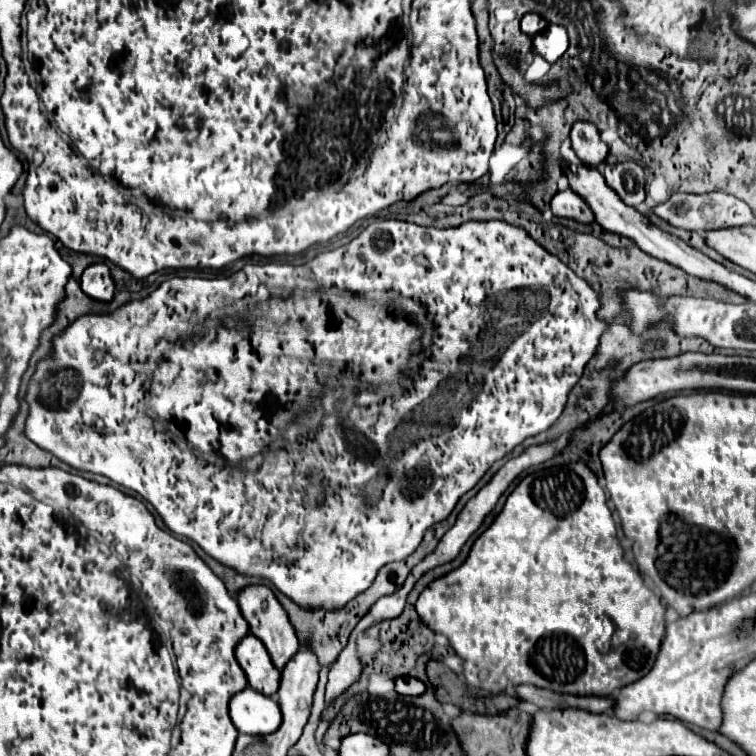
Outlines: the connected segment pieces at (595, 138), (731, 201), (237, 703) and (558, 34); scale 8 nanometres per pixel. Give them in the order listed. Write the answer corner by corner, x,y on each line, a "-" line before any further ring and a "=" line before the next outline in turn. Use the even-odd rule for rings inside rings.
575,122
571,130
571,142
577,158
589,168
597,168
607,158
607,144
599,138
599,132
589,122
=
677,192
677,194
671,194
671,198
667,202
655,206
653,214
659,216
661,220
669,222
671,226
685,228
685,230
697,230
697,232
755,224
751,208
743,200
723,194
723,192
709,192
709,194
681,194
681,192
=
245,688
243,692
231,698
231,720
243,734
267,736
275,732
281,724
279,704
269,696
255,692
253,688
=
551,24
547,26
543,32
539,32
535,38
533,38
533,48
537,54
541,54
549,64
557,62
565,50
569,48
569,36
567,36
567,30
563,26
557,26
557,24

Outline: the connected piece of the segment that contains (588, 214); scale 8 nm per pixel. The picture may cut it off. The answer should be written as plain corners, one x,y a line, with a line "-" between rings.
567,188
563,192
557,192
553,196
551,210
559,218
571,218
571,220
577,220
581,224
591,224
595,220
587,202
579,194
571,192
571,188

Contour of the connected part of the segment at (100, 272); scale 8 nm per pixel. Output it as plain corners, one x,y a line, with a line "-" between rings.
91,264
81,276
81,290
93,300
111,302
115,296
115,282
105,264

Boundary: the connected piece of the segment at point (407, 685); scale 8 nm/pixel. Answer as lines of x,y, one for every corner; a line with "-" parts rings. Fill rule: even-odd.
397,678
395,690
403,696
421,696
425,692
425,684
415,678

